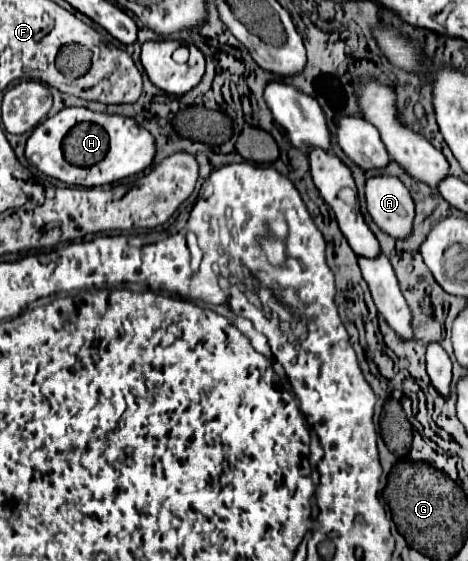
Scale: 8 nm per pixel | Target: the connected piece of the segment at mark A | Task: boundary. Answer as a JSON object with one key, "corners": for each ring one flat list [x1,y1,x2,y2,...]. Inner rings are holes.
{"corners":[[372,176,366,180,366,208,380,230,394,238,406,238,412,230,414,202,408,188,396,176]]}

